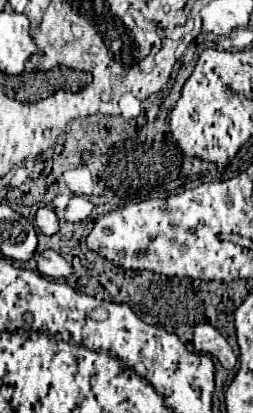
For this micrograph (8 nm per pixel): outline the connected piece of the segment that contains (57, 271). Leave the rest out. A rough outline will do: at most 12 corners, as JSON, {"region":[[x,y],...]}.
{"region":[[45,250],[37,260],[39,274],[69,278],[71,266],[63,256]]}

